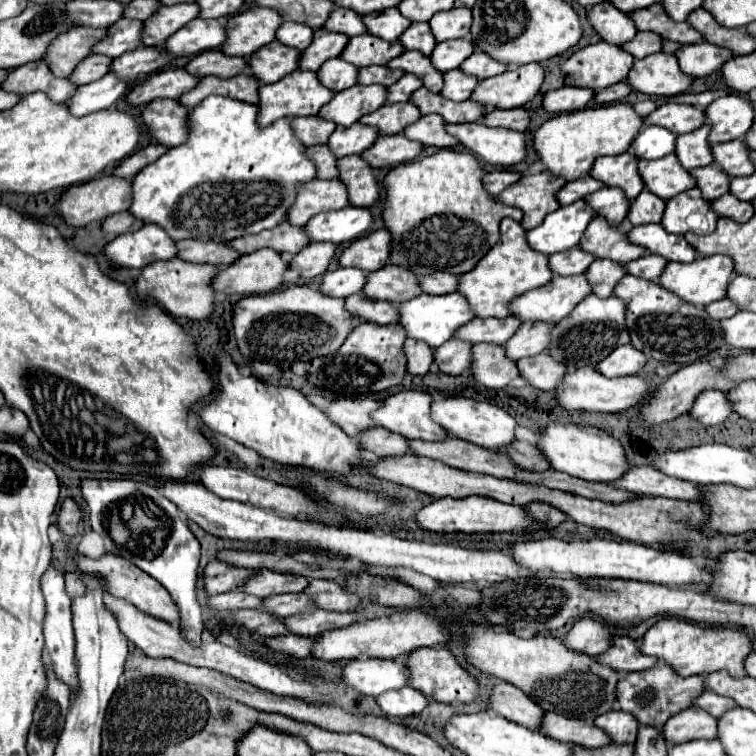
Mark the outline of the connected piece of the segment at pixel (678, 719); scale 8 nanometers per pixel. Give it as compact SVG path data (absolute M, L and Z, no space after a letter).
M692 705L664 723L664 739L668 745L688 743L692 739L716 739L718 719L704 709Z

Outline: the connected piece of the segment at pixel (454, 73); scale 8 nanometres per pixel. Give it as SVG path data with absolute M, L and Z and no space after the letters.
M452 69L444 73L444 89L440 91L440 95L452 101L464 101L472 95L472 91L476 89L476 83L480 83L476 77L464 75L464 71Z

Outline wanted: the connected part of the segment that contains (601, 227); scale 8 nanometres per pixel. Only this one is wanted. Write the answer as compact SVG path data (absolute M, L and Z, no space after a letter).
M600 215L588 225L580 247L592 255L598 255L600 259L612 259L620 263L628 263L646 255L644 247L628 243L628 235L622 233L616 225L610 225L608 219Z

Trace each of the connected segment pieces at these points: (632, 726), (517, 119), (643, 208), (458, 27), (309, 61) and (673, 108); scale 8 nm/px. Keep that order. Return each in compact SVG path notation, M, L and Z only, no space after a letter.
M608 711L600 717L594 719L594 725L604 729L614 743L632 743L636 741L638 735L638 727L640 723L636 723L636 719L632 719L632 715L628 715L626 711Z
M492 109L484 115L482 123L488 127L506 127L514 131L526 131L530 125L530 111L528 109Z
M644 189L630 205L628 219L632 225L646 225L646 223L660 223L664 215L666 201L658 195L652 195L652 191Z
M454 7L450 11L438 13L430 19L430 27L432 27L436 41L468 37L468 31L472 27L472 9L470 7Z
M324 29L314 31L312 45L300 57L300 67L306 71L318 71L324 61L340 57L348 41L350 41L348 35L340 35L336 31L324 31Z
M664 103L654 113L646 117L646 123L660 125L670 129L676 135L690 133L704 125L704 111L694 105L678 105L678 103Z

